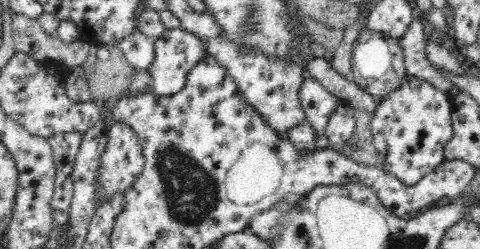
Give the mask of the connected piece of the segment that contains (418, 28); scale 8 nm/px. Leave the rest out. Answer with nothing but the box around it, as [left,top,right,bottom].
[399,17,462,98]

